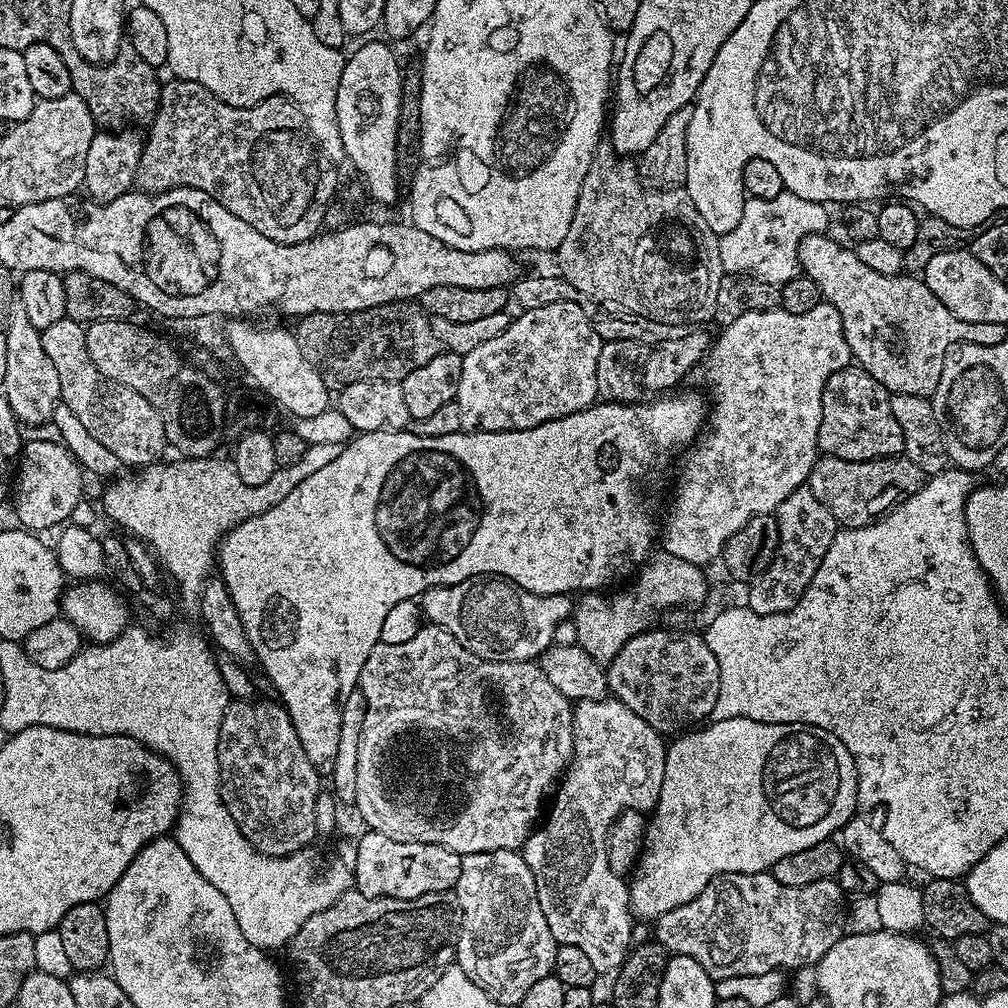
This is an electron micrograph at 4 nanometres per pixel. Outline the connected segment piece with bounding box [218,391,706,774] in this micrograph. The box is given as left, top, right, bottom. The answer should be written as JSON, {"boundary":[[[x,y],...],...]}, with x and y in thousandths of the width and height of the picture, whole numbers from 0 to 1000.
{"boundary":[[[678,389],[647,395],[644,401],[592,399],[573,411],[563,411],[562,415],[538,419],[538,423],[530,423],[526,427],[517,429],[457,427],[450,431],[438,431],[438,435],[423,435],[404,427],[359,429],[351,432],[338,443],[335,454],[331,454],[327,462],[319,462],[319,466],[308,470],[308,474],[304,474],[304,478],[299,478],[290,489],[284,490],[284,494],[280,494],[276,502],[252,514],[244,514],[244,518],[229,524],[221,532],[216,541],[217,574],[221,575],[232,597],[232,605],[236,607],[236,613],[250,642],[251,652],[255,656],[258,654],[267,677],[274,682],[273,689],[285,704],[288,716],[300,736],[300,744],[304,744],[304,752],[308,752],[314,766],[328,767],[331,752],[335,752],[335,724],[339,720],[339,700],[343,692],[347,692],[347,688],[354,686],[359,661],[363,661],[363,653],[367,653],[367,645],[371,645],[371,641],[378,638],[379,619],[395,597],[412,596],[431,581],[453,579],[471,571],[487,570],[499,571],[518,585],[526,585],[526,589],[535,591],[582,589],[602,584],[599,582],[606,575],[621,570],[623,566],[626,568],[648,551],[647,535],[650,532],[652,535],[653,520],[652,517],[651,520],[647,517],[647,512],[643,509],[639,479],[650,468],[661,467],[667,451],[670,448],[678,449],[695,432],[700,421],[699,394],[697,392],[694,394],[690,389]]]}

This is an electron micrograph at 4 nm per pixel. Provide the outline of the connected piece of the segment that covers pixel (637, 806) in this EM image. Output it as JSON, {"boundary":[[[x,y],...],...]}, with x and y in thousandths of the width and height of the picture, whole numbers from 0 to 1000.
{"boundary":[[[610,692],[574,695],[567,704],[567,745],[565,747],[567,759],[564,760],[563,767],[561,768],[560,775],[557,776],[556,783],[553,784],[552,791],[548,794],[548,803],[545,804],[544,811],[542,811],[543,806],[539,811],[539,813],[541,813],[540,818],[538,818],[538,813],[535,819],[529,820],[518,842],[522,859],[526,859],[526,867],[530,867],[530,875],[534,883],[534,895],[538,899],[538,907],[542,907],[542,919],[546,919],[546,927],[550,927],[553,938],[564,937],[565,938],[573,938],[573,942],[578,942],[585,949],[585,954],[593,966],[599,966],[599,964],[604,964],[604,966],[610,965],[615,957],[619,955],[629,937],[629,932],[627,933],[629,910],[627,907],[627,896],[623,890],[623,878],[620,870],[609,867],[609,863],[605,863],[603,825],[607,822],[607,816],[618,806],[638,806],[643,808],[651,801],[653,788],[657,788],[662,747],[660,731],[656,727],[651,726],[649,720],[645,720],[645,716],[633,712],[633,708],[629,708],[629,704],[625,704],[617,695]]]}

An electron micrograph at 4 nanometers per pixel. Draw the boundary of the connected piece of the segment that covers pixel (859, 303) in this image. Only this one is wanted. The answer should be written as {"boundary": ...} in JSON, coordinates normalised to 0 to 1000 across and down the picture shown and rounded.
{"boundary":[[[814,232],[796,236],[792,248],[795,271],[805,276],[808,284],[812,284],[816,301],[831,308],[831,315],[835,315],[835,327],[839,331],[846,358],[858,369],[862,369],[883,391],[924,394],[931,383],[931,375],[935,375],[935,359],[944,342],[963,339],[986,343],[998,336],[997,322],[967,321],[954,319],[954,315],[946,315],[946,312],[942,312],[942,308],[938,308],[938,304],[935,304],[935,300],[927,296],[916,277],[905,272],[871,272],[853,259],[848,248],[844,245],[836,246],[823,235],[824,233]]]}

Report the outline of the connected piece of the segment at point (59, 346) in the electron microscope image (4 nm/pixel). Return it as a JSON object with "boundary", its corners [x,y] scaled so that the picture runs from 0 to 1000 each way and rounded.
{"boundary":[[[64,315],[54,319],[54,323],[46,323],[40,331],[42,347],[46,351],[46,355],[50,355],[50,359],[54,361],[54,367],[58,367],[62,400],[69,403],[73,415],[77,415],[77,419],[81,419],[81,423],[85,423],[89,435],[97,435],[97,438],[101,442],[105,442],[105,446],[109,446],[109,450],[113,450],[113,454],[117,454],[120,461],[146,462],[156,459],[162,453],[159,451],[162,450],[163,444],[165,445],[163,424],[157,407],[153,407],[153,403],[149,399],[145,399],[145,395],[141,395],[141,391],[129,387],[129,383],[121,383],[117,379],[107,377],[95,366],[93,359],[89,359],[89,351],[85,351],[83,327],[84,322]]]}

